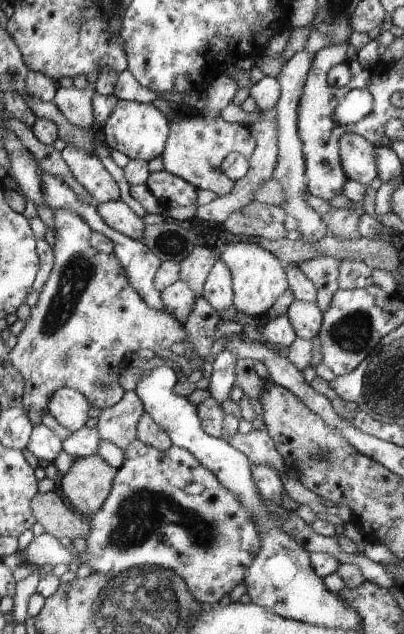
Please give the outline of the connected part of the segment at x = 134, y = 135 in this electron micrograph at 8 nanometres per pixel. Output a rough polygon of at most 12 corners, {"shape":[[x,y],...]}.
{"shape":[[120,99],[102,128],[109,150],[149,162],[169,120],[153,103]]}

